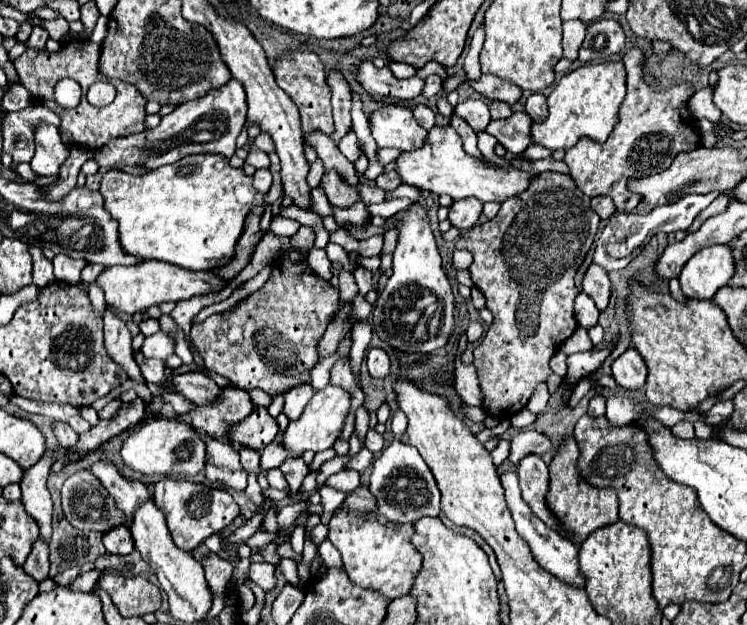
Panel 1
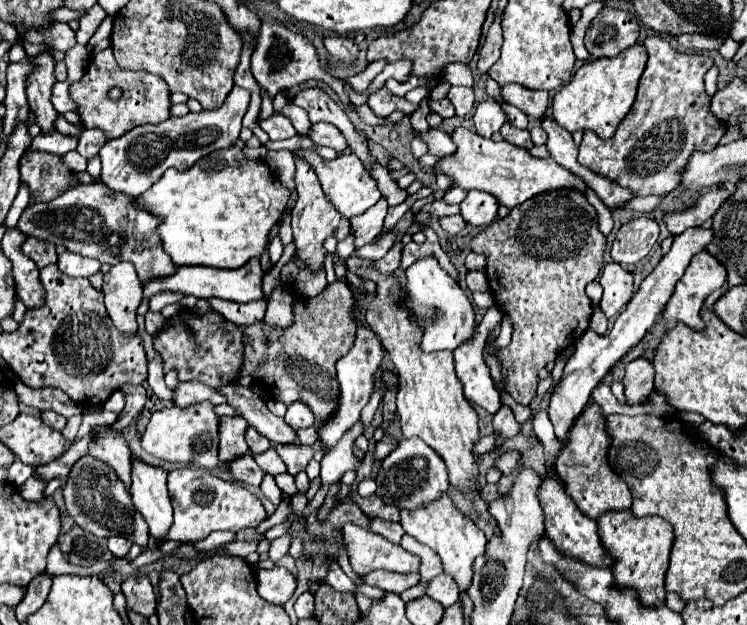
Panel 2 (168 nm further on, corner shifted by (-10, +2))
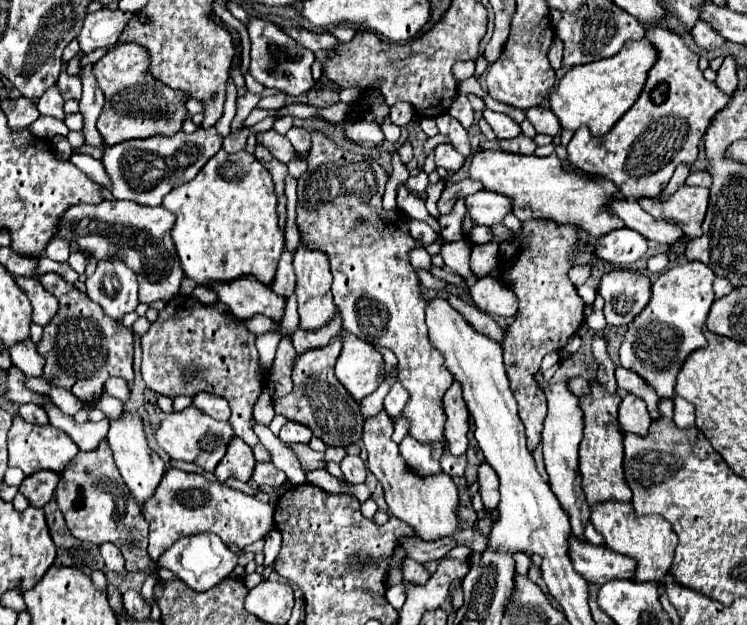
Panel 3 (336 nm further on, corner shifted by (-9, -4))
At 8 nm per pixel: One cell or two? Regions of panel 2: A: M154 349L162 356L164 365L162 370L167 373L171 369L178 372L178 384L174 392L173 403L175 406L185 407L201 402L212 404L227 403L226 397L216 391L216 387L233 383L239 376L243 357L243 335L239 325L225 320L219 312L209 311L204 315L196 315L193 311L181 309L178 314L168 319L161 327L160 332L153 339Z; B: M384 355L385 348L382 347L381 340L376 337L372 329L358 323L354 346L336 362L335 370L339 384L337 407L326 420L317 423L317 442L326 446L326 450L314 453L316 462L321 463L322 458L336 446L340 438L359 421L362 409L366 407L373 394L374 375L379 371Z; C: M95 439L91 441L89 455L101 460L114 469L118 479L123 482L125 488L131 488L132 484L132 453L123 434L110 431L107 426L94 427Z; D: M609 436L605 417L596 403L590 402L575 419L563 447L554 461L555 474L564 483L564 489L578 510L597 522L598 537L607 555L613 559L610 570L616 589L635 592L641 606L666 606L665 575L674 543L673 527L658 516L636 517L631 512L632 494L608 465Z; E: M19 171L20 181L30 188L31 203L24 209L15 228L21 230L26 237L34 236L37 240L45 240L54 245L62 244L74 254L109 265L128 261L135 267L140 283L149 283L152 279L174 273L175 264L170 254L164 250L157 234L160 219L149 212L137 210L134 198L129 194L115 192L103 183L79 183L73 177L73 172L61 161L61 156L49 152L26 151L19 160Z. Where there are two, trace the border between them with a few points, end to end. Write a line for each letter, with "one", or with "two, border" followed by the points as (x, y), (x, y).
A: two, border (179, 381), (198, 379), (214, 389)
B: one
C: one
D: two, border (630, 510), (608, 511), (595, 520)
E: two, border (78, 183), (64, 189), (48, 201), (31, 201)

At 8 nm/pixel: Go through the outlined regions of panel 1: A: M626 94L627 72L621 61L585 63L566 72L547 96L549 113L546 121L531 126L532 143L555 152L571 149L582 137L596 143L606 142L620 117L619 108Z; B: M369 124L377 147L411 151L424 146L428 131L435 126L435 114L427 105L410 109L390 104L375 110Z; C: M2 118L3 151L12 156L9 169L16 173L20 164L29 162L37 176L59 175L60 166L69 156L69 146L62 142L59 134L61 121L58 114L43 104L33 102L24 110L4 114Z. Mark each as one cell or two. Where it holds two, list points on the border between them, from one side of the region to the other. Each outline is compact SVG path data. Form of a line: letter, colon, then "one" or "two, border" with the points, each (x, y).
A: one
B: two, border (412, 109), (413, 117), (427, 131)
C: two, border (58, 128), (45, 121), (40, 121), (33, 128), (34, 153), (30, 162)

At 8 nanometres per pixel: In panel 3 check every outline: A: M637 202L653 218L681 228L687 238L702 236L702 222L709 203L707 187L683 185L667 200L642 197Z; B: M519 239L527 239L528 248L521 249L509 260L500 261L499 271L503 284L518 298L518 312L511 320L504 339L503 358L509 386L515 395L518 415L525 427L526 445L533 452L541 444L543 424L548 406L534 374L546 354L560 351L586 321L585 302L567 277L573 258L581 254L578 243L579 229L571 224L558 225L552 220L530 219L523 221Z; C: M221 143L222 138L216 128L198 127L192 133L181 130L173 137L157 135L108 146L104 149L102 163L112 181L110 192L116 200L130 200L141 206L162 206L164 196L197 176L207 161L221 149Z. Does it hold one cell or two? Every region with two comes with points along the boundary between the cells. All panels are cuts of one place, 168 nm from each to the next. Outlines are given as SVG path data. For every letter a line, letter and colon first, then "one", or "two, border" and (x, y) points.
A: one
B: one
C: one

